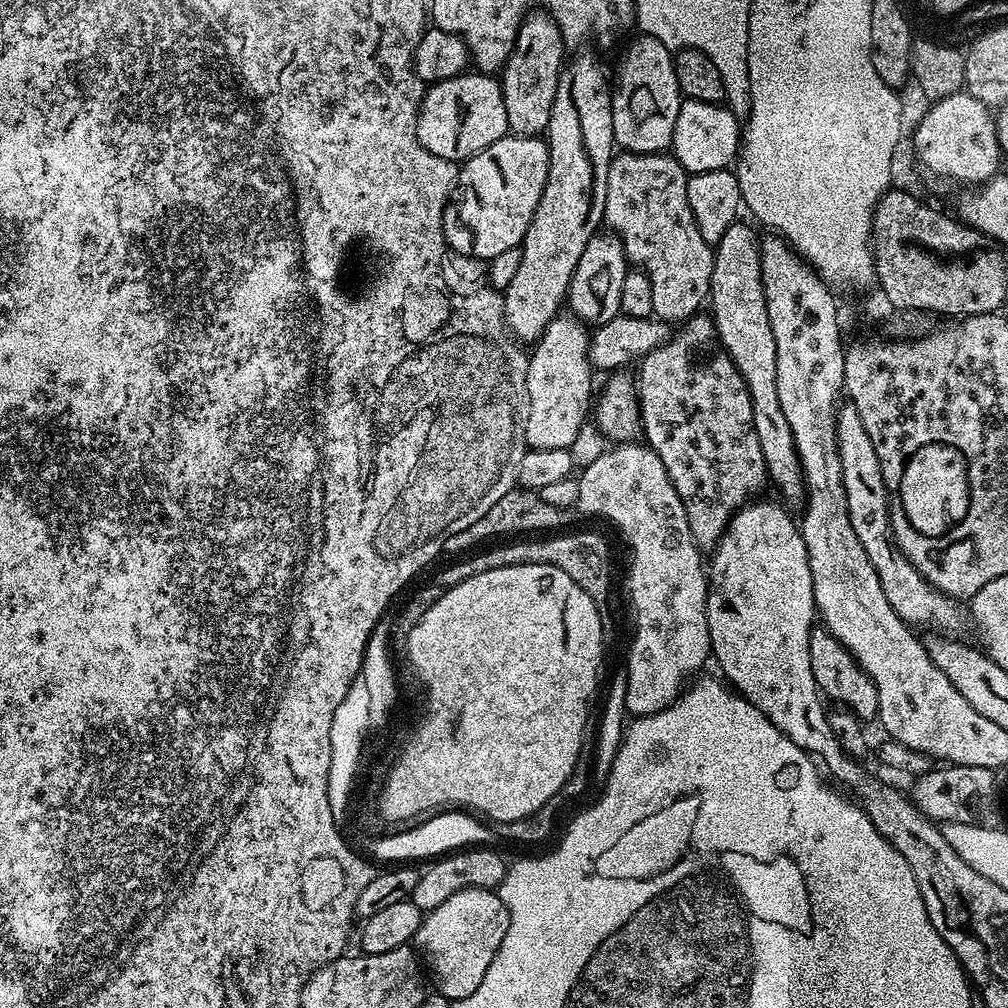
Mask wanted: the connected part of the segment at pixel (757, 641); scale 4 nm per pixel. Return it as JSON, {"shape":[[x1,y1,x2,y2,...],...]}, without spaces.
{"shape":[[764,499,749,503,733,515,727,532,711,553,708,629,714,664,716,660,717,666,724,671,723,679,739,695,758,706,758,710,762,710,762,714,766,714,766,718,770,718,770,722,774,722,774,726,778,726,790,742,813,757,825,756,829,770,838,779,844,780,855,774,857,761,848,756,834,738,828,712,824,708,825,701,814,682,814,670,810,670,810,638,817,611,806,542,797,521,792,521,791,514,783,508,785,505,771,504]]}

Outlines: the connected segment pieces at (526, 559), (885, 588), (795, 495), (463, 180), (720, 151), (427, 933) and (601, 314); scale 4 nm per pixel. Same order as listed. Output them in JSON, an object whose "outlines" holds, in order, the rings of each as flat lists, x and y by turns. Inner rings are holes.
{"outlines":[[[572,532,563,534,548,534,543,538,524,538,521,544,512,544,509,548,496,548,493,552,480,552,461,564,452,564,444,568,437,578,437,589,443,590,452,587,457,580,470,578,476,572,485,572,491,568,501,568,511,564,549,564,558,566,558,570,566,570,601,610,607,609,608,591,612,588,612,564,608,561,608,544,596,532],[545,539,545,540,544,540]],[[850,402,841,403,837,411,836,437,850,526,854,526,858,542,862,542,862,550,866,550,866,558,870,558,870,566,874,566,878,582,882,582,882,594,886,594,886,602,890,602,894,614,901,616,909,626,932,628,928,630,939,630,944,634,955,633,955,628,960,624,961,605,951,596,944,596,930,587,896,546,896,539,892,537,888,491,882,478,882,466,878,462,878,454,874,454,874,442,870,442,870,434,866,434,866,426,862,426,862,418]],[[751,223,748,224,732,224,719,244,715,245,710,315,716,326,719,347,728,353,748,387,752,399,754,434,758,434,758,446,762,446,762,458,766,462,769,481,773,485,776,483,785,501,800,502,806,496,804,467,800,465,800,455,790,430,790,422,786,422,786,414,782,414,782,402,778,402,778,354,762,286,760,240,756,236,757,229]],[[509,134,503,136,498,142,494,142,490,146,486,146,486,150,482,150,478,154,474,154,469,160,463,161,462,167,458,172,458,196,460,192,460,220,468,227,468,232,472,235,471,255,477,260,489,261,498,258,498,254,511,248,519,248,524,243,524,235,530,226,530,222,534,218,534,210,538,210,538,202,542,198,542,190,546,186,546,178,548,177,548,142,547,139,540,136,517,136]],[[681,99,670,147,684,171,709,172,728,168,735,161,742,143,742,124,723,103,711,104,701,100]],[[490,888,458,890,458,894,450,894,442,906,427,913,416,931,414,947,431,979,432,976,436,979,435,991,451,1001,470,998,482,978,486,978,486,970,490,970,490,962,494,962,494,954,498,954,498,946,502,946,509,926,506,906]],[[611,230,597,231,595,236,586,242,586,250,582,250,582,258,578,258,578,266,568,284,566,304,571,315,581,320,585,326,599,326,610,322,610,318,621,315,622,282,630,270,628,260,624,256,624,247]]]}

